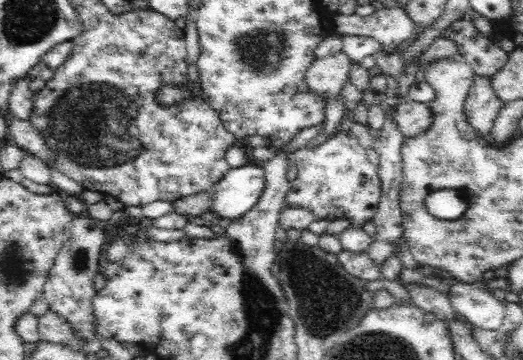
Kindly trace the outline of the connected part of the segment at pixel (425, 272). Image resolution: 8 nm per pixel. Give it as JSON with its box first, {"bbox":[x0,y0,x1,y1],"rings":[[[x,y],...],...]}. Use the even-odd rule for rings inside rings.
{"bbox":[395,262,458,297],"rings":[[[418,262],[412,268],[409,264],[402,265],[395,280],[398,281],[398,284],[404,286],[406,290],[412,284],[415,284],[416,286],[423,286],[423,288],[433,288],[448,297],[450,297],[452,284],[456,284],[458,281],[444,268],[433,267]]]}

